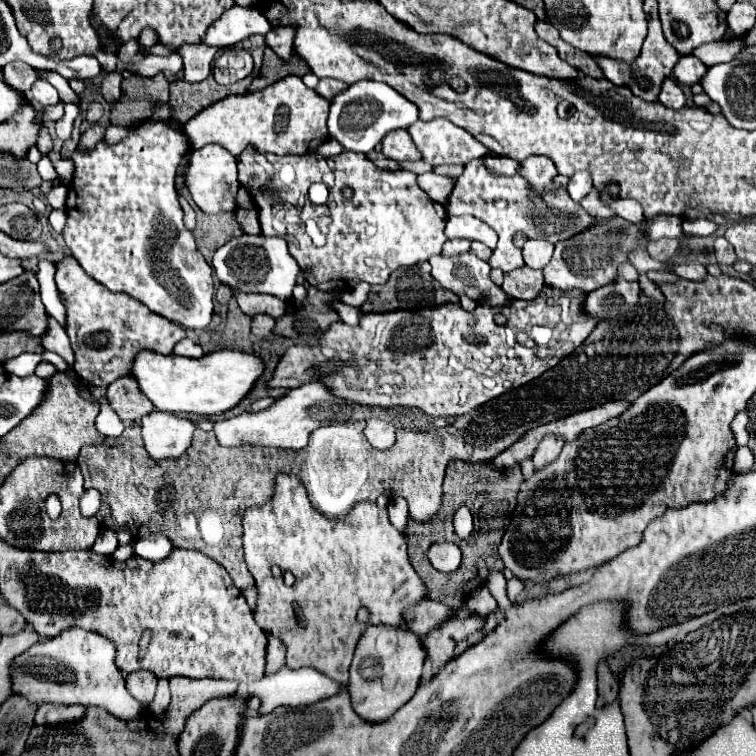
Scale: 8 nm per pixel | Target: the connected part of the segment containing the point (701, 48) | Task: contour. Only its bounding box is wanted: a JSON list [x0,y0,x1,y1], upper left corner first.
[693,37,743,65]

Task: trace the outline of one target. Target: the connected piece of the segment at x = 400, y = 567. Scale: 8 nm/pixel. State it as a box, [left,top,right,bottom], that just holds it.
[243,473,427,685]

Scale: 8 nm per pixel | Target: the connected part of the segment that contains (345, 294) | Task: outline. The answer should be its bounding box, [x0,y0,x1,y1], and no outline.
[340,283,369,307]

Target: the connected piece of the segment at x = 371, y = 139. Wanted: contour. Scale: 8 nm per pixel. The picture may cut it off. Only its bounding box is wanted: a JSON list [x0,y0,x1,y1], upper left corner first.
[329,81,417,153]

